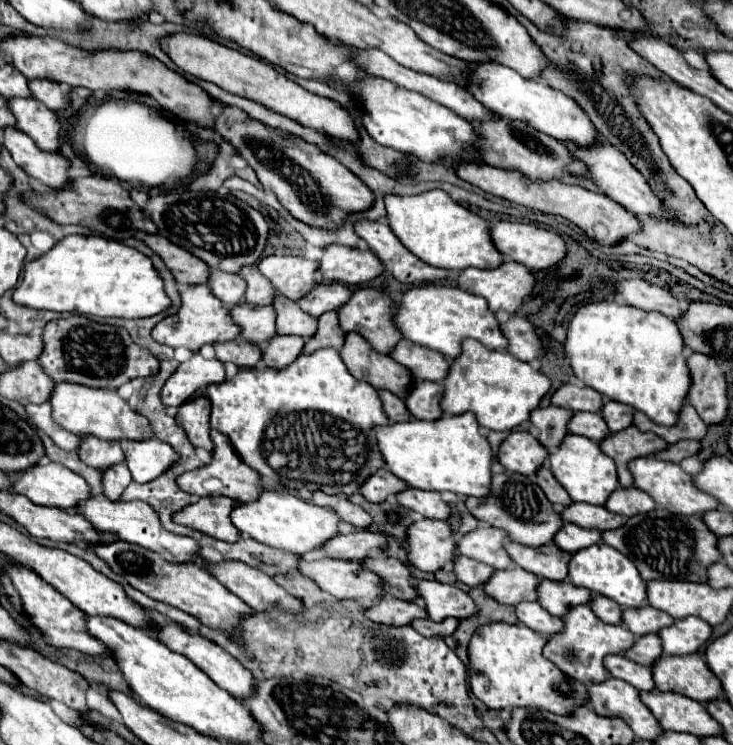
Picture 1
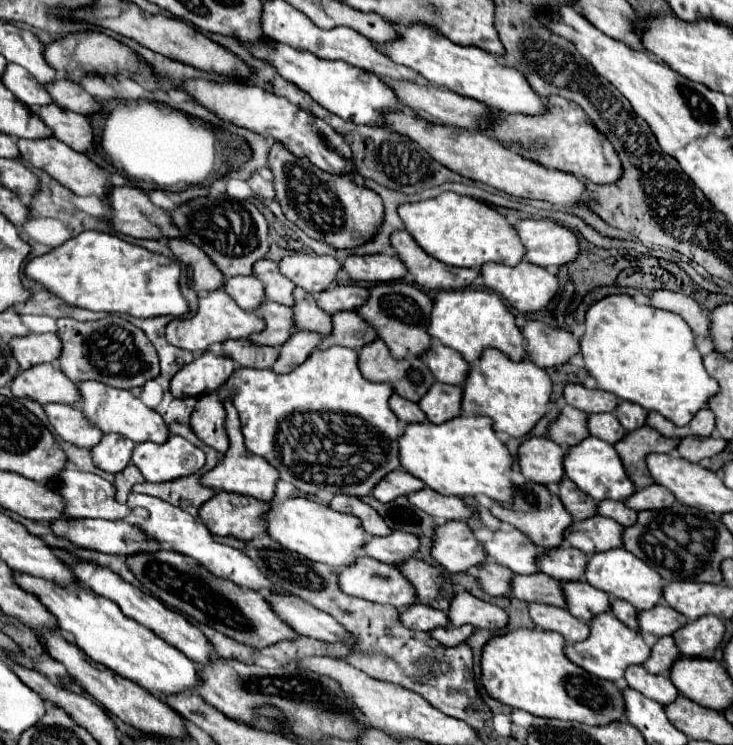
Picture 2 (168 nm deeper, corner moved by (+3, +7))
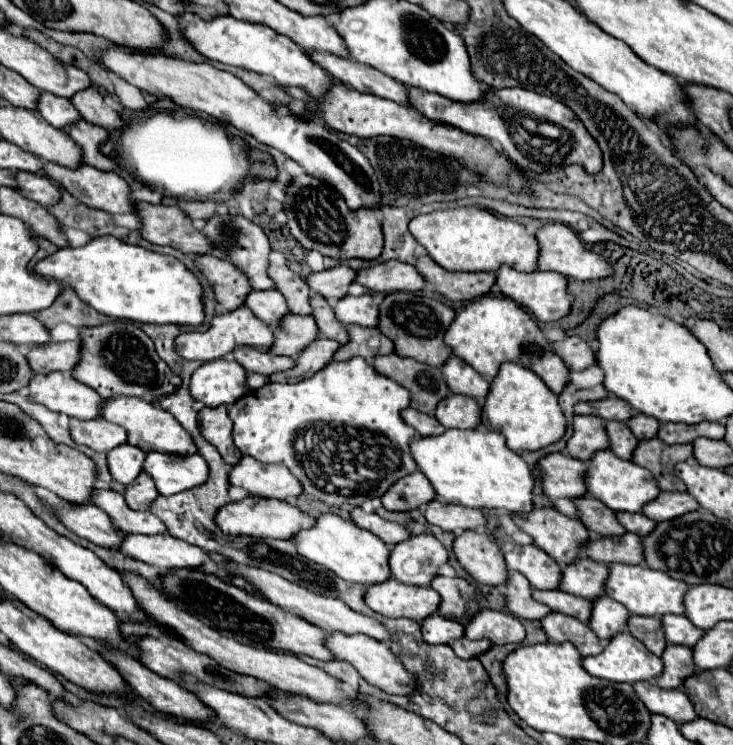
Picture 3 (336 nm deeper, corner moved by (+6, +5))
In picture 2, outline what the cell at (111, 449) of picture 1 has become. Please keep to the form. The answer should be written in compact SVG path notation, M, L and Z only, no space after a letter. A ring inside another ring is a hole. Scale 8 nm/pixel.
M105 434L101 438L101 442L97 446L93 446L89 452L91 452L93 464L97 468L115 474L129 464L133 446L135 444L131 440L127 440L119 434Z

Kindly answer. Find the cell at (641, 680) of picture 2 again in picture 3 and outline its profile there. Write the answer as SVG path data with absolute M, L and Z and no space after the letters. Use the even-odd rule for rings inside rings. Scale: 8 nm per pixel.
M640 682L640 684L634 684L634 688L636 688L636 694L640 696L640 700L646 704L646 708L650 712L662 714L676 724L696 720L694 706L682 690L668 692L668 690L654 686L652 682Z

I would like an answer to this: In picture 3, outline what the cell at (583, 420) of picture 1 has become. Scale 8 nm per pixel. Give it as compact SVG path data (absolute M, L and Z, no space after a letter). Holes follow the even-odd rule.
M608 422L606 424L606 432L610 436L610 442L612 442L612 452L618 456L618 458L624 458L624 460L630 460L636 446L638 446L638 438L632 436L632 430L628 428L628 424L616 424L616 422Z

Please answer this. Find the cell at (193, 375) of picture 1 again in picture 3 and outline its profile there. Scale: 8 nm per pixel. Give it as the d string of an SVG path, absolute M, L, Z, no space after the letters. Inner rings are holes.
M216 360L200 366L190 380L190 392L194 400L206 406L234 404L238 398L248 394L246 370L236 360Z

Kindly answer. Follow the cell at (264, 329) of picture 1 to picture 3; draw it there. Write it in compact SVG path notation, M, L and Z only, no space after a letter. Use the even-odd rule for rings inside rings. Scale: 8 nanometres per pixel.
M288 316L284 324L278 324L274 330L274 346L270 352L298 358L298 354L318 338L320 330L312 316Z

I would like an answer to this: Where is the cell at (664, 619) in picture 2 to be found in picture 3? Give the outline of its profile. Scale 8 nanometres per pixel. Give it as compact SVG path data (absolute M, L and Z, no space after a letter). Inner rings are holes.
M664 616L662 618L666 640L670 644L682 644L694 648L694 644L704 636L704 630L696 628L686 616Z

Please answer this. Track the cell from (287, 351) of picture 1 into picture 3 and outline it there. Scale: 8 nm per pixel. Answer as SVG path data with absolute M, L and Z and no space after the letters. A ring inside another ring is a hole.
M318 338L306 348L300 358L296 360L296 368L290 368L288 372L276 372L270 376L270 382L298 382L302 378L314 376L318 370L322 370L326 364L332 362L336 350L340 344L336 340Z

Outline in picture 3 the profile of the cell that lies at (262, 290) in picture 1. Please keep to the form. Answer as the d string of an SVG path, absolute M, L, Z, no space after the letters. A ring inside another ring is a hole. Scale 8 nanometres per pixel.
M270 264L268 274L276 282L276 290L280 290L286 296L292 314L308 314L308 316L312 314L310 288L300 276L296 276L288 266L274 266L274 264Z

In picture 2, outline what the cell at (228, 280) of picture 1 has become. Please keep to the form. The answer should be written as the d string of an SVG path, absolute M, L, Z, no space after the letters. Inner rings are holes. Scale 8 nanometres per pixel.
M231 276L225 278L223 290L243 310L255 310L263 302L263 288L255 276Z

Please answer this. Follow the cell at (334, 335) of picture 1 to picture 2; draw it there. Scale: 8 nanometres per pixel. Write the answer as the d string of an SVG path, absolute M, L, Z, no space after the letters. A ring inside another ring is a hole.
M347 310L335 312L331 316L331 322L333 322L331 334L319 342L319 348L323 348L323 350L327 346L335 346L335 344L359 350L377 338L375 330L355 312L347 312Z

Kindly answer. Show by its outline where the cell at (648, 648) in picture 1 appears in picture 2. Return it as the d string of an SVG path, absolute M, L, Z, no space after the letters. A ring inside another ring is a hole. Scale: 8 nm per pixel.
M663 636L657 638L657 642L651 648L651 654L647 658L647 662L643 662L643 668L653 672L653 674L667 674L671 662L679 656L679 650L673 642L671 636Z

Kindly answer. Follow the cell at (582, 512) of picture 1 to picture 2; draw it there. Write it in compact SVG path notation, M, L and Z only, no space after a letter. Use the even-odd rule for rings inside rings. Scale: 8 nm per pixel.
M619 500L599 502L597 514L607 516L607 518L613 518L613 520L619 522L621 526L631 526L631 524L635 524L635 518L637 518L637 512L631 510L631 508L627 508L627 506L625 506L623 502L619 502Z

